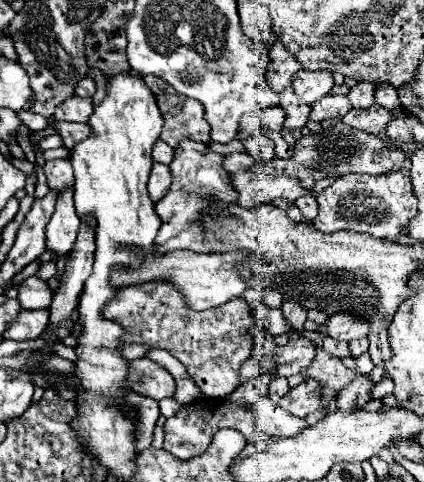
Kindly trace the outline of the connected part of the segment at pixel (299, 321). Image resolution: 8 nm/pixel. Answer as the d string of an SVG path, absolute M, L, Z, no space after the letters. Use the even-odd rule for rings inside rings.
M284 299L282 311L284 311L284 317L290 321L290 325L296 329L296 333L302 333L304 321L306 321L306 309L300 303L294 303L292 299Z

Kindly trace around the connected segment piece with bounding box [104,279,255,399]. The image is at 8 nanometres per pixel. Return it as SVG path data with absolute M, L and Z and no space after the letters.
M162 279L122 287L104 309L108 319L124 325L126 343L148 343L170 351L182 361L200 391L210 399L224 399L240 385L240 367L252 349L250 327L255 324L252 307L244 299L232 299L224 307L194 311L186 305L186 297Z

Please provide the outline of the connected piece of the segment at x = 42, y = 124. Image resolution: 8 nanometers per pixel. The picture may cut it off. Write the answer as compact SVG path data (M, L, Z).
M18 111L18 115L20 115L20 119L24 119L24 125L30 131L44 131L50 125L50 121L46 117L42 117L42 115L34 113L34 111Z

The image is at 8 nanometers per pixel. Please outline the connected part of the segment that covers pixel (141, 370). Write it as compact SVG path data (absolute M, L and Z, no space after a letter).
M150 357L134 359L132 367L134 369L132 369L130 381L132 381L134 391L140 391L142 395L156 399L156 401L164 397L172 397L176 393L176 383L172 375Z

